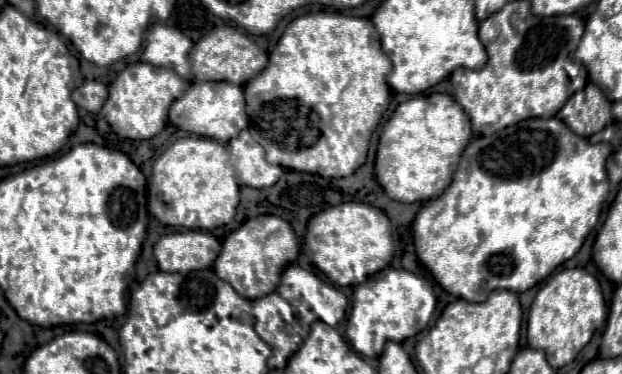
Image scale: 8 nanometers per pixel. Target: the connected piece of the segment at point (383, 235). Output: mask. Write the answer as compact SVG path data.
M340 203L320 211L308 221L304 235L304 253L336 285L364 283L372 273L388 267L394 253L390 219L382 209L368 203Z

